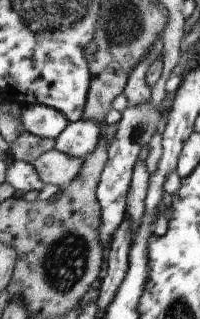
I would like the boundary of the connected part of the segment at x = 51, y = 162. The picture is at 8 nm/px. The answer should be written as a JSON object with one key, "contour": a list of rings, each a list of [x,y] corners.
{"contour":[[[52,149],[42,153],[34,164],[44,183],[65,188],[79,177],[84,163],[82,157],[73,157],[61,150]]]}

